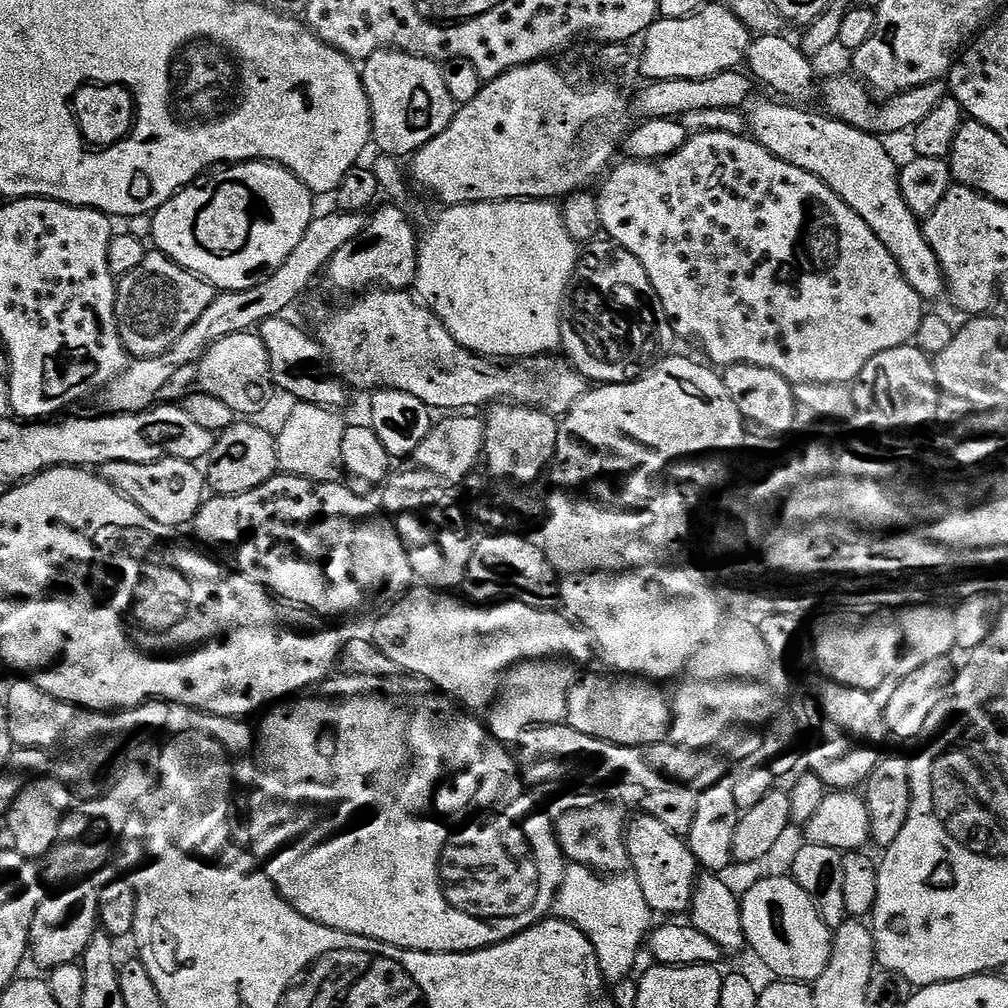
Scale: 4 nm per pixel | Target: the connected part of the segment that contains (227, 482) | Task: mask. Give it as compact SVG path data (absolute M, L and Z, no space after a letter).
M256 422L231 424L226 431L216 436L216 445L206 458L206 484L215 495L246 494L246 490L254 490L277 475L276 437L271 431L268 433L252 423Z

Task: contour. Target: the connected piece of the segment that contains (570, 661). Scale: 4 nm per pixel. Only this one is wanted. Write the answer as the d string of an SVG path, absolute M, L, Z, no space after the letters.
M428 586L413 587L373 626L372 643L379 646L401 673L431 684L433 689L479 718L501 742L519 741L521 734L541 724L561 723L568 715L568 691L584 670L580 668L587 666L592 652L594 656L594 645L588 633L556 610L526 606L517 600L473 606L452 596L455 595Z

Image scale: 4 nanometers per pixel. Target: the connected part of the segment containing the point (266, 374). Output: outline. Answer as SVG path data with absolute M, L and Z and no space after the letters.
M255 331L230 334L214 342L214 346L206 350L199 365L199 387L214 394L216 398L222 398L222 402L226 402L226 406L230 406L230 410L234 410L237 417L255 417L252 415L263 410L272 388L274 392L272 359Z

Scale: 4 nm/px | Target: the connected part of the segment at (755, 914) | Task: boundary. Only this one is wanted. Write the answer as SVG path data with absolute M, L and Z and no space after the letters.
M791 875L775 876L758 882L758 886L754 886L743 896L740 909L747 947L756 951L757 958L773 972L773 977L811 985L824 973L832 953L833 929L828 928L826 922L822 922L810 894L806 894L806 890L802 890L802 886L798 886L798 882Z

